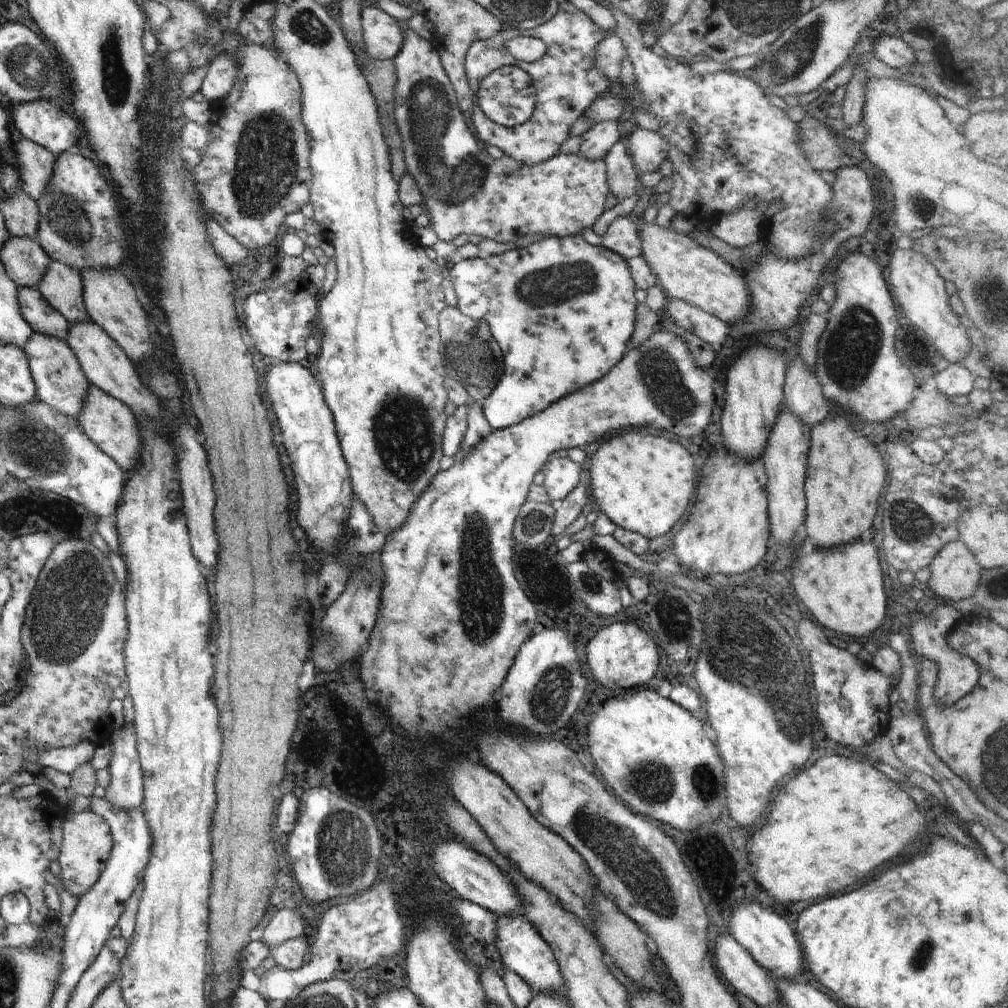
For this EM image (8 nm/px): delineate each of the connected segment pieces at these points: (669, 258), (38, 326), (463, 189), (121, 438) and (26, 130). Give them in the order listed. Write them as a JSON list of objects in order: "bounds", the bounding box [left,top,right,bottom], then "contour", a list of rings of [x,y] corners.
[{"bounds":[637,222,751,326],"contour":[[[643,222],[637,232],[640,237],[640,257],[661,282],[667,298],[683,300],[717,316],[728,326],[749,313],[751,292],[742,272],[725,261],[711,248],[697,243],[691,235],[674,232],[658,223]]]},{"bounds":[17,287,71,341],"contour":[[[18,287],[17,305],[33,332],[54,335],[63,341],[67,339],[71,324],[48,304],[36,287]]]},{"bounds":[393,22,609,242],"contour":[[[400,22],[404,28],[402,28],[402,44],[398,54],[393,58],[393,67],[395,70],[395,91],[394,91],[394,116],[397,124],[400,136],[402,137],[402,148],[405,163],[407,166],[407,172],[415,180],[415,184],[418,187],[418,191],[423,196],[424,210],[428,212],[428,216],[431,218],[431,222],[434,223],[433,228],[438,238],[444,242],[452,242],[457,236],[460,236],[462,232],[466,234],[477,234],[478,236],[484,236],[484,238],[492,238],[496,242],[514,242],[524,236],[525,234],[549,234],[550,237],[565,237],[580,235],[581,231],[585,228],[590,228],[598,217],[605,211],[604,202],[606,202],[606,196],[608,196],[609,186],[607,183],[607,170],[603,160],[593,161],[588,160],[585,157],[581,157],[578,154],[563,154],[558,153],[556,156],[538,163],[537,165],[527,165],[514,160],[511,156],[503,155],[499,159],[494,159],[489,154],[486,154],[484,150],[478,148],[478,144],[474,135],[466,122],[463,112],[457,103],[456,91],[453,89],[452,83],[443,69],[441,63],[441,56],[439,52],[432,47],[430,42],[425,38],[418,36],[414,30],[407,26],[407,22]]]},{"bounds":[78,382,141,472],"contour":[[[89,382],[78,421],[86,436],[93,440],[98,448],[110,455],[123,471],[128,472],[135,467],[136,463],[139,463],[141,455],[139,426],[134,414],[124,403]]]},{"bounds":[12,101,81,156],"contour":[[[37,101],[12,105],[14,126],[24,138],[47,148],[58,156],[69,151],[81,135],[81,126],[72,114],[62,111],[54,101]]]}]

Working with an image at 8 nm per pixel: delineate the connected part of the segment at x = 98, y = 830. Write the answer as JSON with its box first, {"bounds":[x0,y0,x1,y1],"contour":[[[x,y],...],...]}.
{"bounds":[57,810,113,896],"contour":[[[92,810],[84,812],[67,811],[62,822],[62,850],[57,858],[60,864],[61,876],[58,877],[66,885],[66,890],[74,896],[82,896],[88,892],[106,868],[113,847],[110,827],[102,816]]]}

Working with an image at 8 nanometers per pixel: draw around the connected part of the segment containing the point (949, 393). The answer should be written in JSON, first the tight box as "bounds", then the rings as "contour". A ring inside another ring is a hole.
{"bounds":[934,363,976,399],"contour":[[[950,363],[943,371],[934,376],[937,390],[949,399],[962,394],[969,395],[974,389],[975,378],[976,376],[969,370],[956,363]]]}

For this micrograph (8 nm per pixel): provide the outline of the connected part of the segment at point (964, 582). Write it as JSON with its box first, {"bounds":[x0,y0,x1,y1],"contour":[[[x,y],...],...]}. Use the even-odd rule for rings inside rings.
{"bounds":[926,539,982,602],"contour":[[[960,539],[945,544],[928,567],[930,578],[926,587],[938,600],[956,602],[956,600],[968,598],[975,593],[980,582],[982,568],[970,549]]]}

